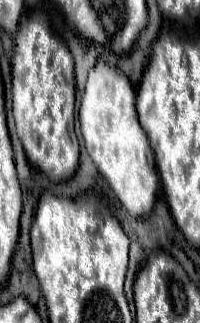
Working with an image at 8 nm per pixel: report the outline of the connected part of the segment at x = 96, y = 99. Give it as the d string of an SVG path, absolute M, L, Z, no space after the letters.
M103 58L89 72L79 108L79 120L87 152L95 162L99 174L109 182L109 186L121 200L121 204L129 210L131 216L149 214L155 204L159 186L153 150L147 142L145 130L137 120L135 90L131 80L119 68L109 66Z

